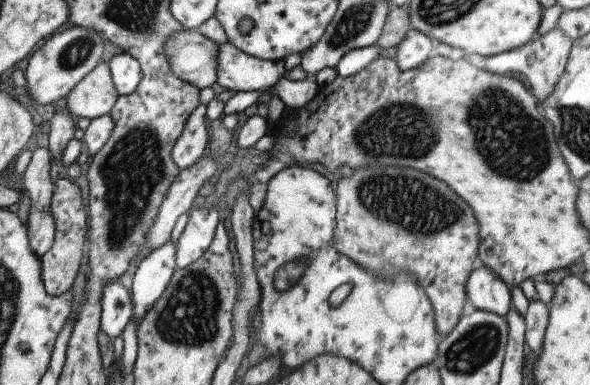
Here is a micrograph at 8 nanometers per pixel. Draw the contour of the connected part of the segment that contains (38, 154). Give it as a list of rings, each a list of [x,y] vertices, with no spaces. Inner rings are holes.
[[[45,147],[32,153],[28,168],[22,175],[23,188],[31,198],[31,210],[26,222],[31,250],[41,257],[53,246],[56,222],[52,213],[53,180],[48,174],[50,157]]]

